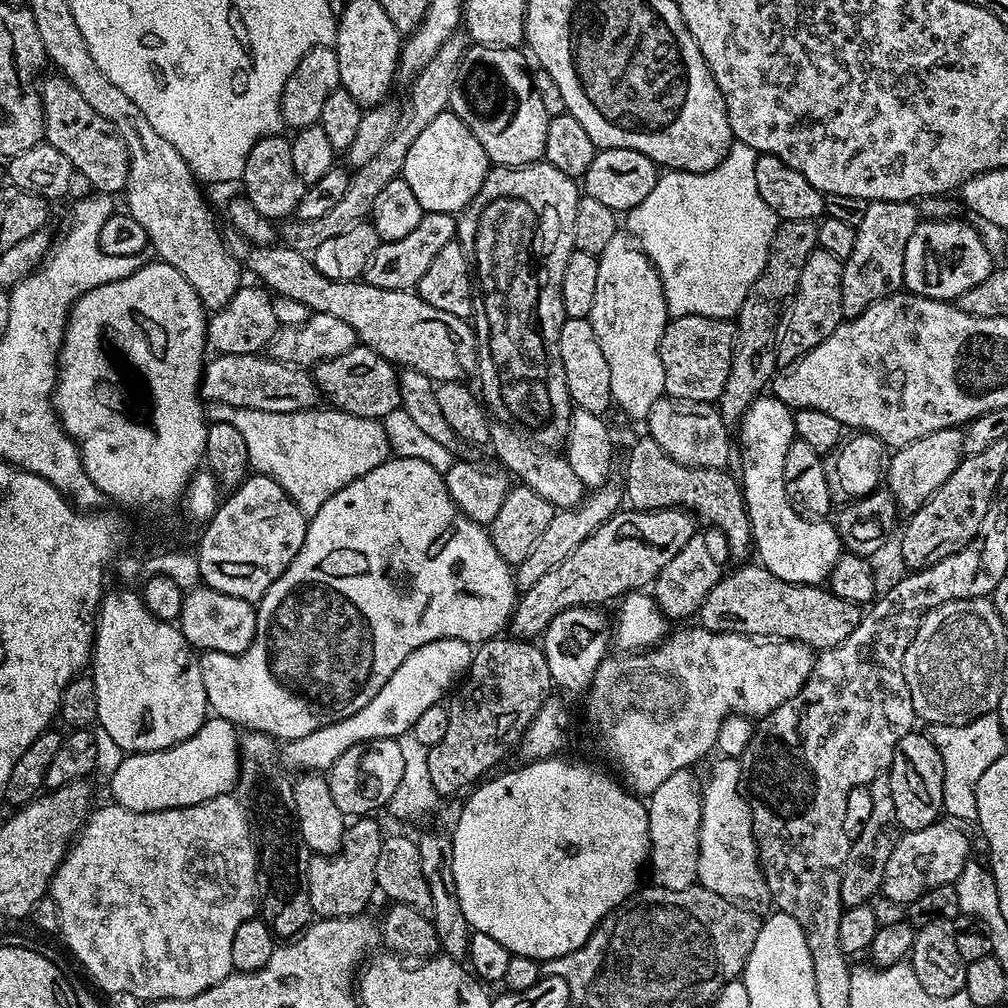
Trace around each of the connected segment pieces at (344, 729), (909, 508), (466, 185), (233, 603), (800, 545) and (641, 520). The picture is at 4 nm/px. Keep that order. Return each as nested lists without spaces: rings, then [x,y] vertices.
[[[435,640],[414,650],[404,659],[402,666],[390,674],[386,686],[382,686],[366,706],[362,706],[362,710],[350,714],[348,720],[335,720],[329,727],[314,730],[306,738],[287,741],[282,748],[283,763],[289,769],[297,768],[295,771],[300,774],[324,774],[334,766],[341,752],[350,750],[350,746],[367,740],[405,735],[412,724],[418,722],[418,714],[441,703],[445,699],[444,691],[467,673],[473,651],[473,645],[465,640]]]
[[[959,427],[934,430],[914,442],[897,447],[893,456],[891,453],[886,464],[886,488],[901,513],[916,512],[936,493],[938,486],[942,486],[942,482],[954,474],[964,456],[963,437],[964,433]]]
[[[446,110],[414,138],[414,146],[406,154],[402,179],[414,190],[414,198],[425,212],[459,214],[476,197],[489,171],[490,161],[482,142],[451,110]]]
[[[197,586],[185,591],[178,627],[193,649],[243,656],[256,637],[257,623],[253,601],[234,598],[207,586]]]
[[[771,394],[758,395],[745,410],[738,431],[738,476],[742,481],[744,502],[748,506],[748,520],[752,524],[755,555],[757,552],[764,559],[761,560],[763,567],[769,568],[774,575],[782,577],[786,582],[823,585],[832,572],[838,555],[836,525],[801,516],[788,503],[786,486],[780,478],[782,466],[786,466],[786,450],[796,435],[796,425],[790,422],[788,405]]]
[[[682,508],[617,512],[605,524],[598,526],[598,530],[594,530],[594,534],[590,534],[590,538],[586,538],[578,550],[558,562],[550,574],[538,578],[530,590],[522,593],[512,610],[507,631],[517,640],[535,641],[543,637],[559,612],[581,606],[604,606],[600,604],[607,600],[615,601],[629,592],[647,589],[664,569],[666,562],[670,562],[670,558],[674,558],[674,554],[678,554],[678,550],[682,550],[682,546],[697,535],[696,524],[697,517]]]

